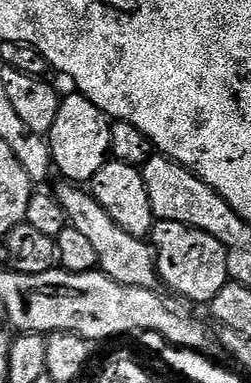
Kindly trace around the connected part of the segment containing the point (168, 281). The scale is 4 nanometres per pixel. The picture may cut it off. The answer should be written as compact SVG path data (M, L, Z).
M157 221L153 226L151 244L155 250L160 284L189 301L207 303L215 299L215 295L219 295L219 291L223 291L231 279L227 267L227 251L223 243L219 243L219 239L207 231L199 231L174 221Z

